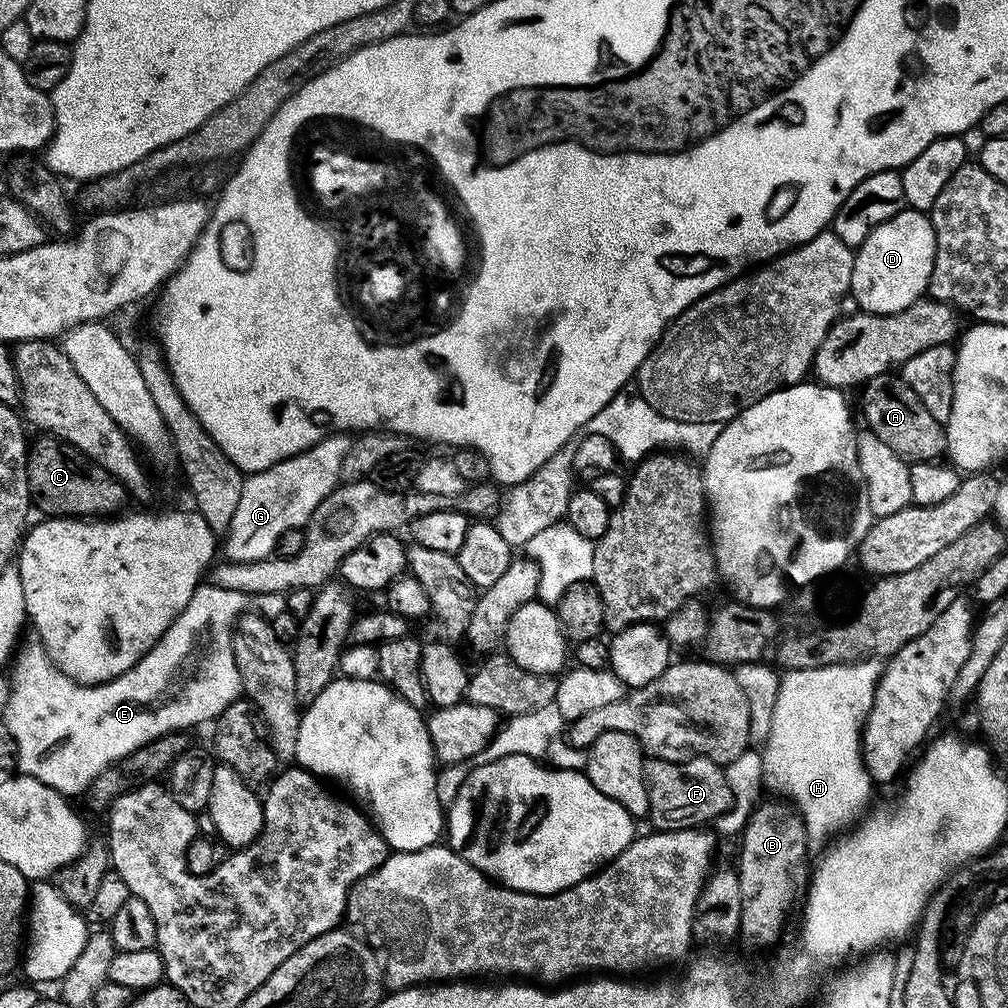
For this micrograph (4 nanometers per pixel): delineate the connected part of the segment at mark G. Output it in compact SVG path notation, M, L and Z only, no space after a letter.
M333 434L319 440L302 454L294 454L266 470L245 475L242 494L238 498L238 506L234 509L234 518L230 518L228 531L222 536L223 559L234 564L267 560L275 553L278 538L286 534L286 530L304 528L310 514L318 510L318 502L322 502L322 498L330 495L341 483L342 462L346 459L346 450L350 450L351 445L352 440L347 435Z

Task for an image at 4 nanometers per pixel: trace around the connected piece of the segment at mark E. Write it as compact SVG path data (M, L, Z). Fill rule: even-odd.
M211 582L201 583L194 590L190 602L186 602L186 606L178 614L176 621L164 631L162 639L129 672L111 680L108 684L80 684L74 678L66 675L49 658L48 652L44 649L44 644L40 639L25 639L22 647L14 656L14 665L16 664L16 670L14 674L12 673L14 691L8 703L6 713L6 719L10 726L10 734L14 734L14 742L18 746L19 771L25 776L32 776L36 780L41 780L46 786L50 786L56 792L61 792L64 796L76 798L79 792L87 793L91 789L94 778L98 778L98 774L102 774L102 770L106 770L114 762L126 758L126 754L138 750L142 746L146 746L152 740L157 740L159 736L165 736L167 732L189 730L188 728L194 727L195 724L204 724L207 720L209 722L215 721L231 704L235 704L242 696L240 665L237 664L234 650L232 649L232 636L237 620L240 619L245 609L249 607L249 605L247 606L248 603L250 603L249 597L241 592L226 590L225 588L216 588Z

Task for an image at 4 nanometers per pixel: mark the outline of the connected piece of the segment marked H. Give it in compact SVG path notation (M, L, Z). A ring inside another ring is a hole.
M863 660L860 664L822 666L797 672L788 670L780 677L778 703L774 705L774 722L770 722L770 734L762 748L764 782L769 789L772 787L774 791L785 792L789 796L785 797L804 821L809 841L826 839L828 832L846 827L869 807L868 799L872 796L874 781L864 765L860 733L864 730L864 720L874 702L876 683L880 681L881 671L881 661Z

